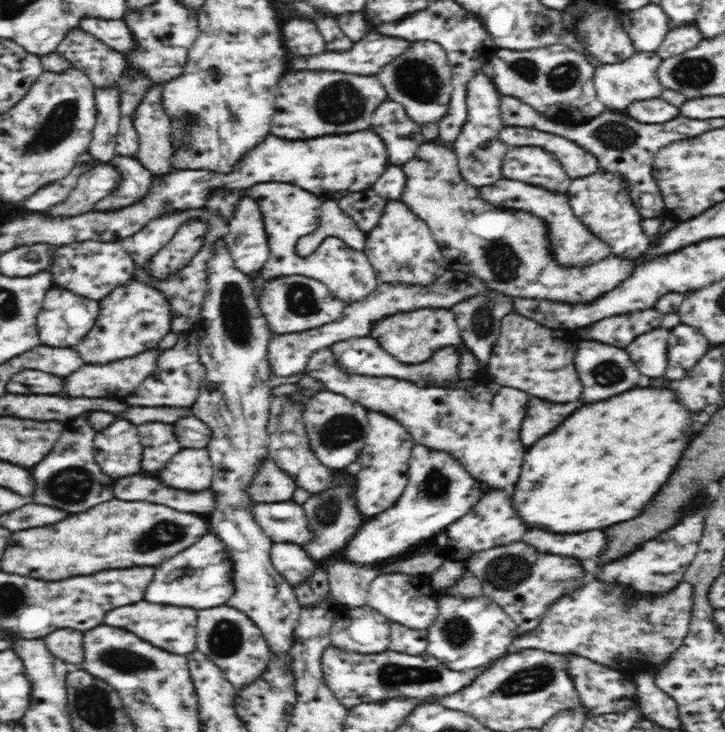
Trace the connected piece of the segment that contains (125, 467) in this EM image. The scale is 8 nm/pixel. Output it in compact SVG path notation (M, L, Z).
M116 420L95 434L94 458L100 469L113 479L132 476L140 472L142 444L138 442L138 430L128 420Z

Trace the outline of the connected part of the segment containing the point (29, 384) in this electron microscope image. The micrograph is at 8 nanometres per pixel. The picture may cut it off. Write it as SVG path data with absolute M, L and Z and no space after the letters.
M26 370L14 376L8 384L8 392L16 394L60 394L64 390L64 378L44 374L38 370Z

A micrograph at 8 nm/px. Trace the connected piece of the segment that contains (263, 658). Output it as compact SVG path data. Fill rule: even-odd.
M222 605L197 611L195 639L198 651L218 665L223 677L237 691L258 680L268 668L271 657L268 643L258 625L240 609Z

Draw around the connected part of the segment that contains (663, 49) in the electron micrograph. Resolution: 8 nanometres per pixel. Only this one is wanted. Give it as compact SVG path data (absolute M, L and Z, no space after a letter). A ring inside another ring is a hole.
M694 23L684 24L684 26L678 26L678 28L671 28L655 53L661 59L667 59L672 55L692 50L702 39L702 33L699 32Z

